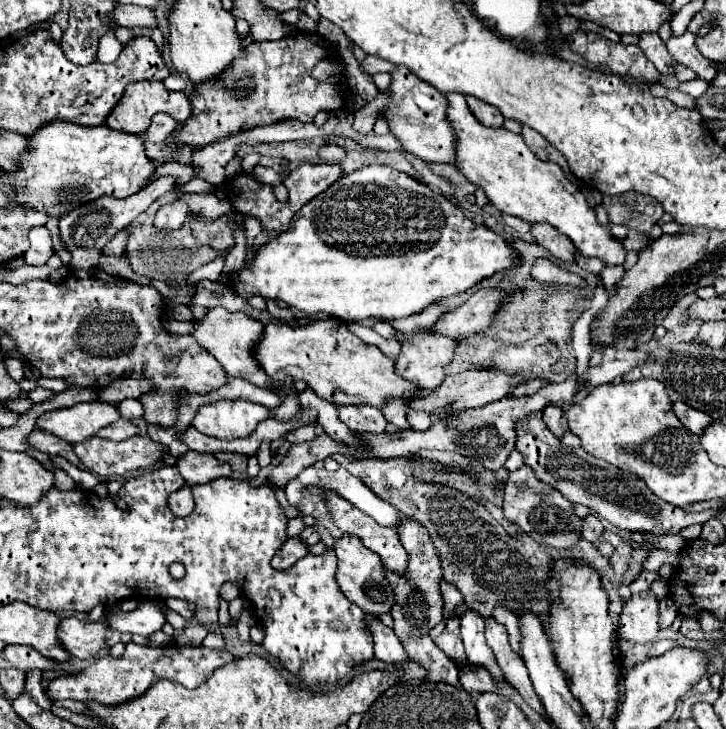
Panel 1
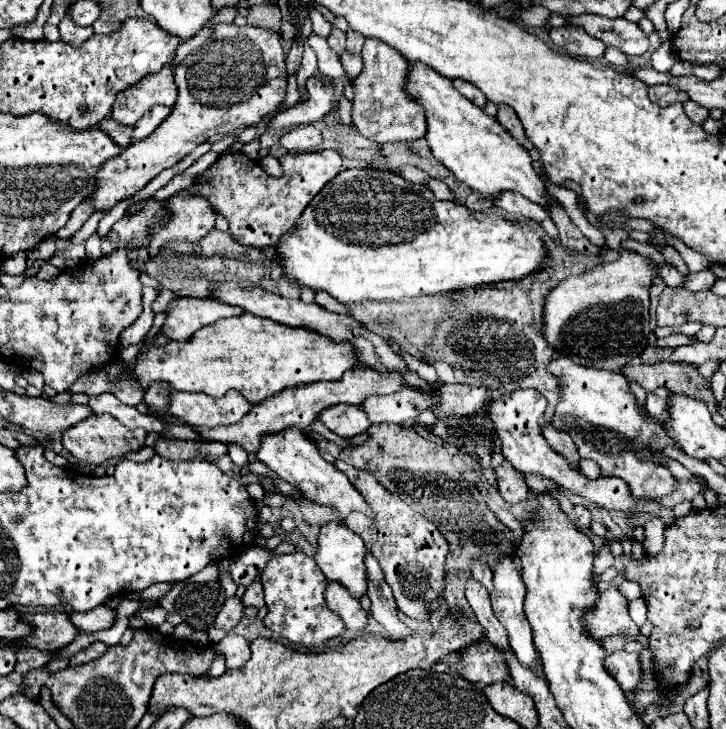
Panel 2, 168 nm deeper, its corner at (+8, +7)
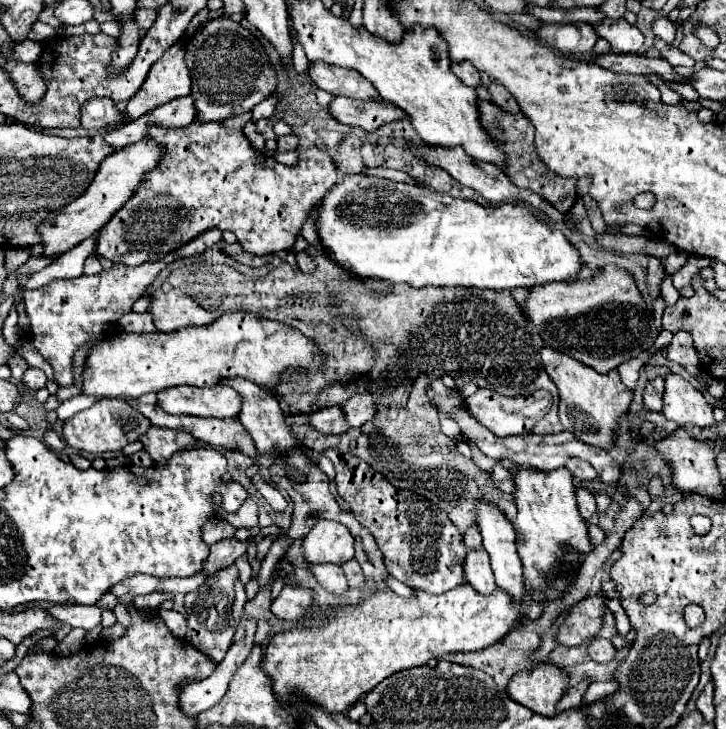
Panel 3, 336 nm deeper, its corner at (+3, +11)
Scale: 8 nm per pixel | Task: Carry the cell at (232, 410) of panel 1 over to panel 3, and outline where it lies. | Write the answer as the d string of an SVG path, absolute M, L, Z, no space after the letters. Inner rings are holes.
M218 384L216 388L168 388L158 394L158 404L168 414L188 414L200 418L236 418L240 414L240 396L234 388Z

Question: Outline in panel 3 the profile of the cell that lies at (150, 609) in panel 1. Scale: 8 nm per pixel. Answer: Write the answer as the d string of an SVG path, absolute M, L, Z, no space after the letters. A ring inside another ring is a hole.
M60 604L48 608L48 612L64 624L72 628L94 630L102 620L102 610L98 606L82 606L82 604Z

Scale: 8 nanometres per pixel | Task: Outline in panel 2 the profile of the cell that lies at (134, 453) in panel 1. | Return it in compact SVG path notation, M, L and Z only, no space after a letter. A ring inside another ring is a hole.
M91 414L83 422L67 428L63 432L61 444L77 460L95 466L141 448L141 440L135 440L131 434L123 438L123 424L111 414Z

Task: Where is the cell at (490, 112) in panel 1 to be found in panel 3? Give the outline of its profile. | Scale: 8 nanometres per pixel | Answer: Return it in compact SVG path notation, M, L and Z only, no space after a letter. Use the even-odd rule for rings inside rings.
M460 62L460 64L452 64L450 68L452 68L452 72L460 78L460 82L468 84L470 88L478 88L478 86L480 86L480 72L478 72L472 64Z

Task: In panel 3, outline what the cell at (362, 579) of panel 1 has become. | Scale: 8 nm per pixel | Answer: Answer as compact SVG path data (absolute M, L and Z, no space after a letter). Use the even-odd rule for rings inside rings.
M320 520L302 542L304 556L312 564L344 564L354 560L354 536L344 524Z

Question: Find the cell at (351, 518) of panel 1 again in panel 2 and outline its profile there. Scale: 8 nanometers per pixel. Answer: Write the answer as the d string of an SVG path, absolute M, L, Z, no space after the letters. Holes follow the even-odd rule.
M285 428L283 432L263 436L261 448L257 450L257 460L263 462L267 468L271 468L279 478L295 486L295 490L299 490L305 498L315 500L317 504L331 504L331 508L339 508L339 512L343 512L343 518L347 518L347 514L353 512L355 508L371 516L371 508L367 508L363 496L355 492L353 484L347 480L347 476L341 470L337 470L333 464L325 462L319 456L317 446L313 444L311 438L307 438L301 432L301 428Z

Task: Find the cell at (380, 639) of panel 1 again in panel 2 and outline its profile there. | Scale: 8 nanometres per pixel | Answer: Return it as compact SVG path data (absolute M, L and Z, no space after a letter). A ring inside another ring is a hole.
M329 580L325 588L325 600L327 600L327 606L341 616L341 620L349 630L357 630L357 632L365 630L367 612L361 608L359 600L351 596L343 584Z

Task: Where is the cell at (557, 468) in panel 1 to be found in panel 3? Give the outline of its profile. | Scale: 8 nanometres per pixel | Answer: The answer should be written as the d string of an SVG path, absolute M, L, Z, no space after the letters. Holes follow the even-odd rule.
M480 388L476 394L472 396L464 396L464 402L468 406L468 410L472 412L472 416L482 422L486 428L490 428L496 436L506 436L506 434L520 434L526 436L532 432L532 428L536 426L536 422L548 414L548 410L552 408L552 394L548 390L536 390L530 396L516 396L516 398L508 398L502 396L494 390L488 388Z

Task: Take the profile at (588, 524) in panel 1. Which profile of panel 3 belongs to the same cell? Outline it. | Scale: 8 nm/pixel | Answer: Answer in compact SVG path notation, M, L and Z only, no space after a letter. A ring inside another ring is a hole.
M584 488L576 490L576 500L578 500L578 510L580 510L582 518L588 520L596 514L596 500L588 490L584 490Z

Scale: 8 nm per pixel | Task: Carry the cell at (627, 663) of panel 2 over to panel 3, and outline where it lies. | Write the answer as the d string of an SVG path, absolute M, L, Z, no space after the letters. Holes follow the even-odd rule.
M594 638L590 642L590 646L588 646L588 652L590 652L592 660L596 660L600 664L606 664L606 662L616 658L618 648L610 640L606 640L606 638Z

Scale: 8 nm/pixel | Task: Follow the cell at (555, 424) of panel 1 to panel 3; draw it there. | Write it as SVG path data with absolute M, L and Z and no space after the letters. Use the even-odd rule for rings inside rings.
M580 458L568 460L566 468L568 468L568 470L574 474L574 478L578 478L578 480L594 480L594 478L596 478L596 470L594 470L588 462L584 462L584 460L580 460Z

